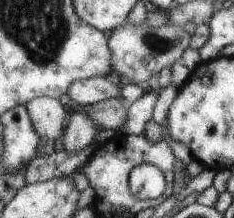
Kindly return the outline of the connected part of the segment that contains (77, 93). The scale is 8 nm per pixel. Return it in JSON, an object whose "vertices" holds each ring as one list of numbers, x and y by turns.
{"vertices":[[93,77,73,83,68,95,81,105,93,105,109,99,121,99,121,88,122,85,116,85,106,77]]}

